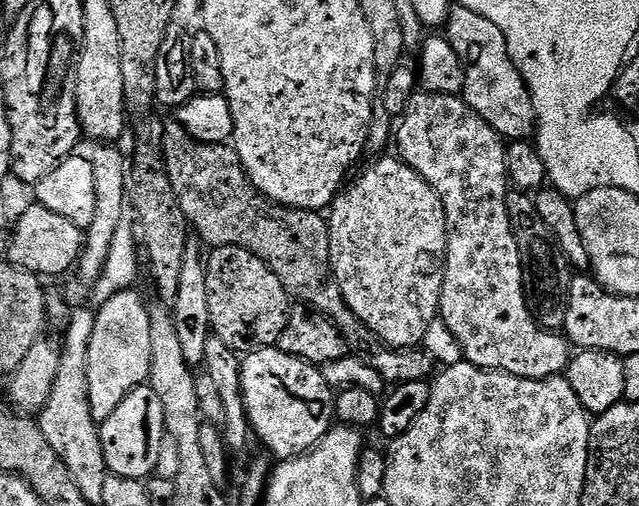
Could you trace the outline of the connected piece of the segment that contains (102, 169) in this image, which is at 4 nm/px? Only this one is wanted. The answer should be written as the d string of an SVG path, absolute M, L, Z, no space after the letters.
M95 142L85 152L87 161L93 166L93 183L97 193L97 210L93 214L93 222L85 229L83 253L79 255L77 273L83 280L95 280L104 275L109 248L113 243L113 234L125 215L128 207L129 160L115 149L111 142Z

